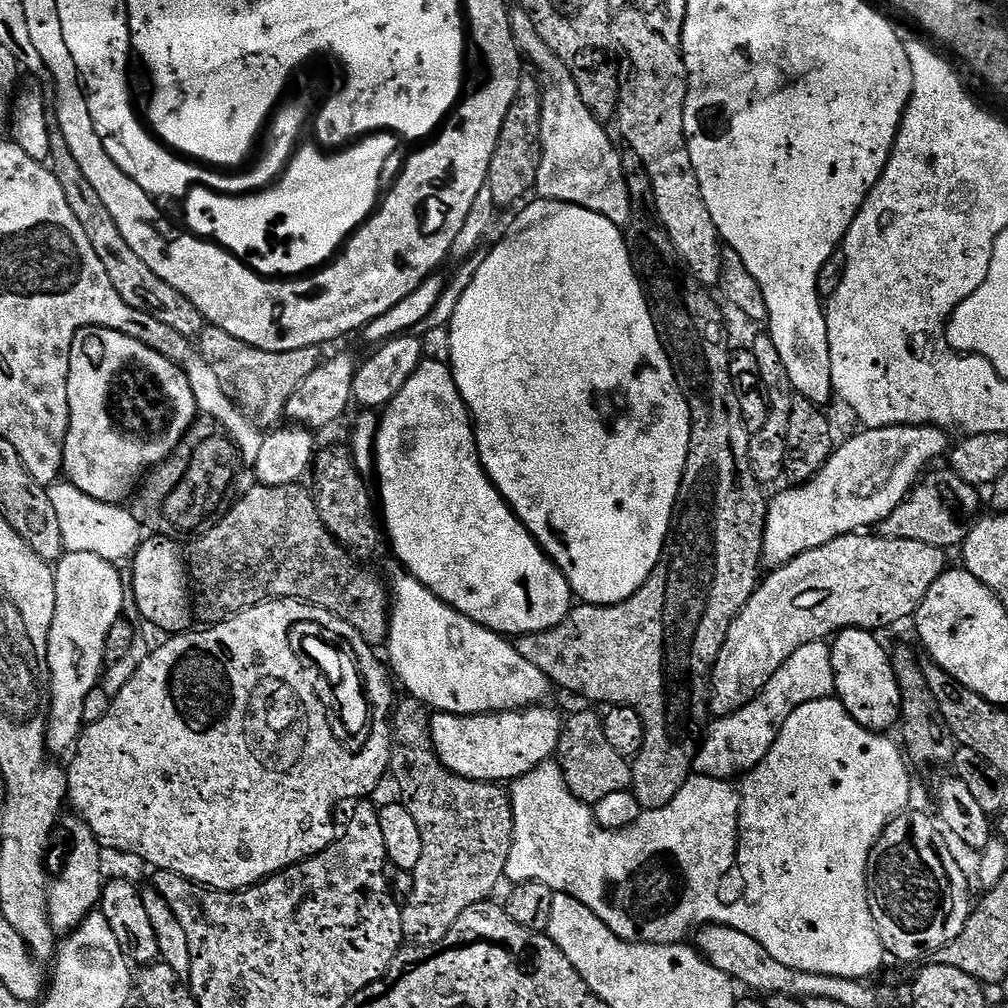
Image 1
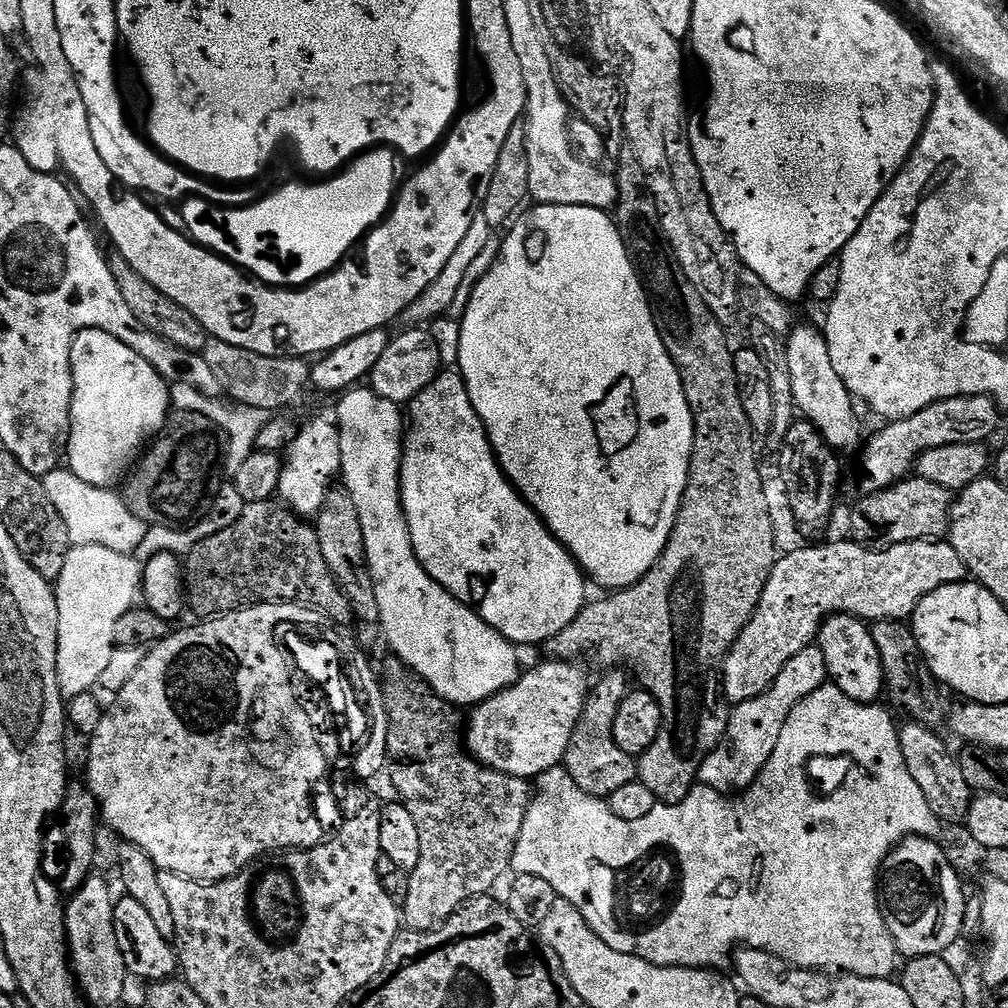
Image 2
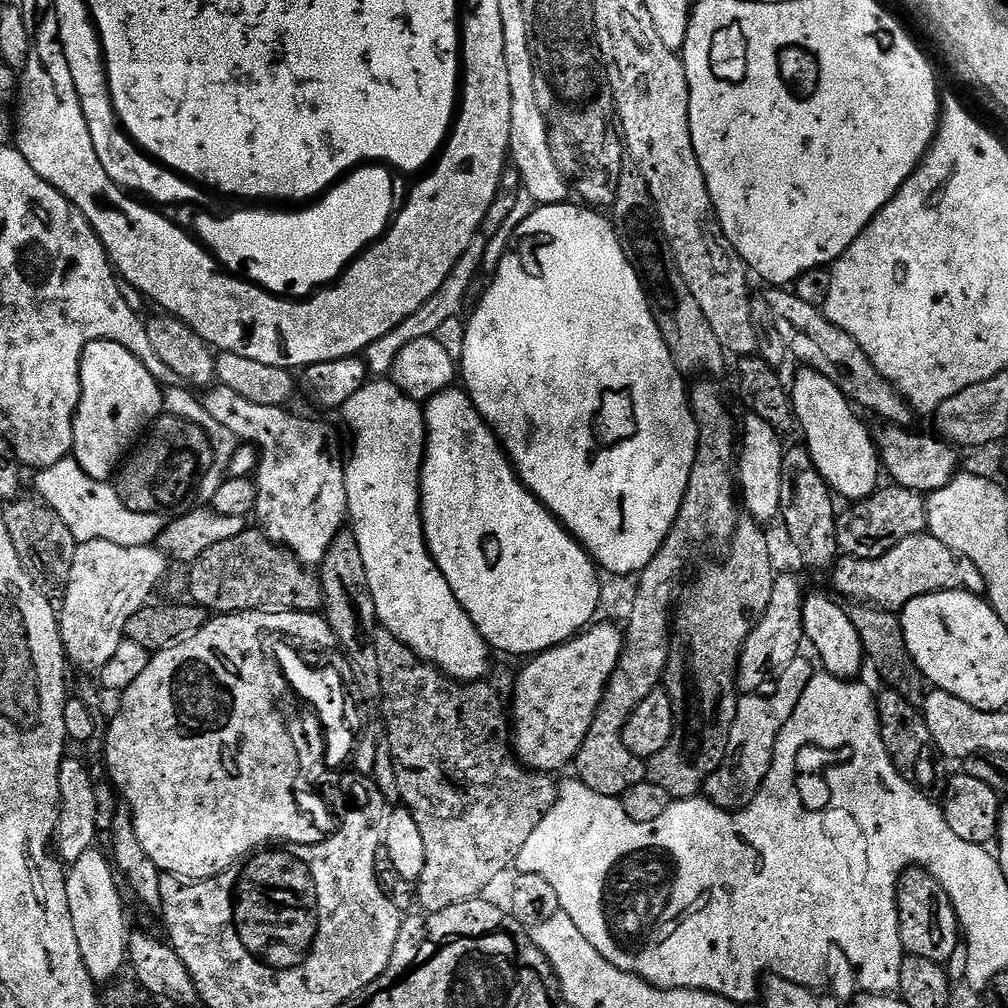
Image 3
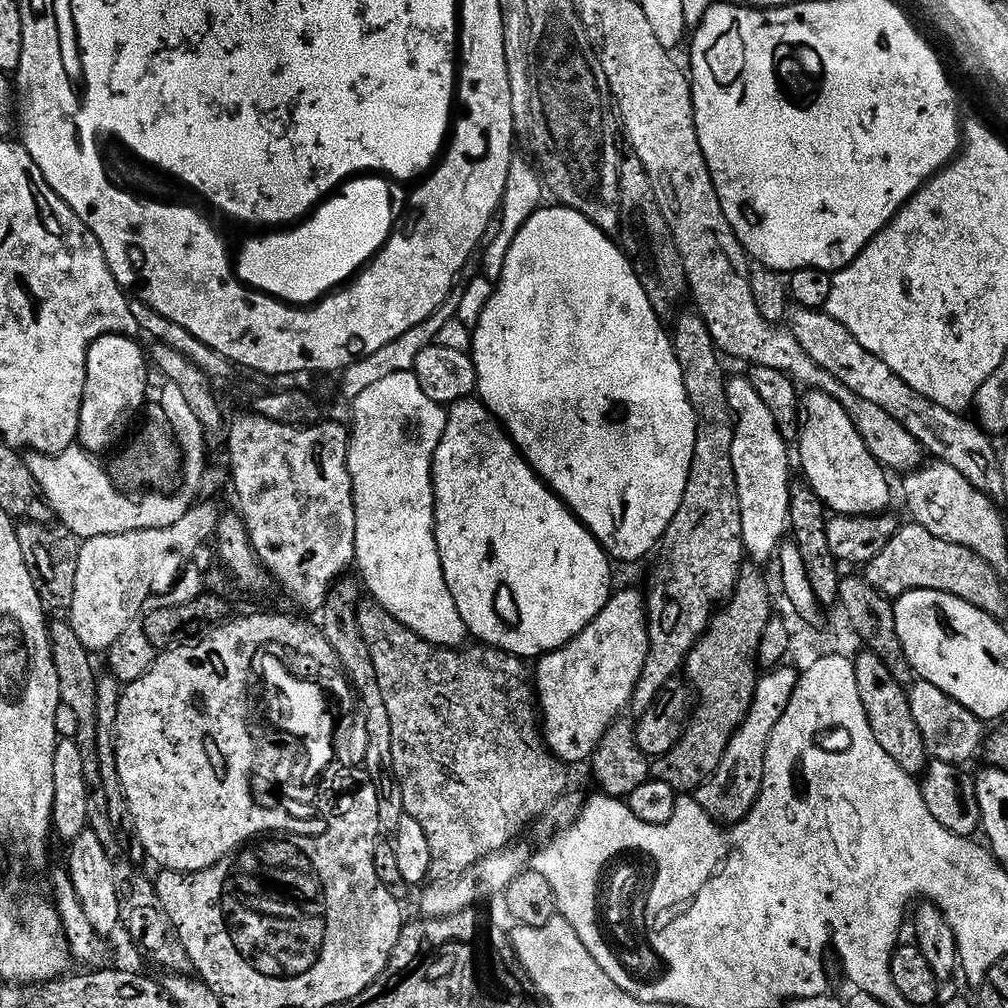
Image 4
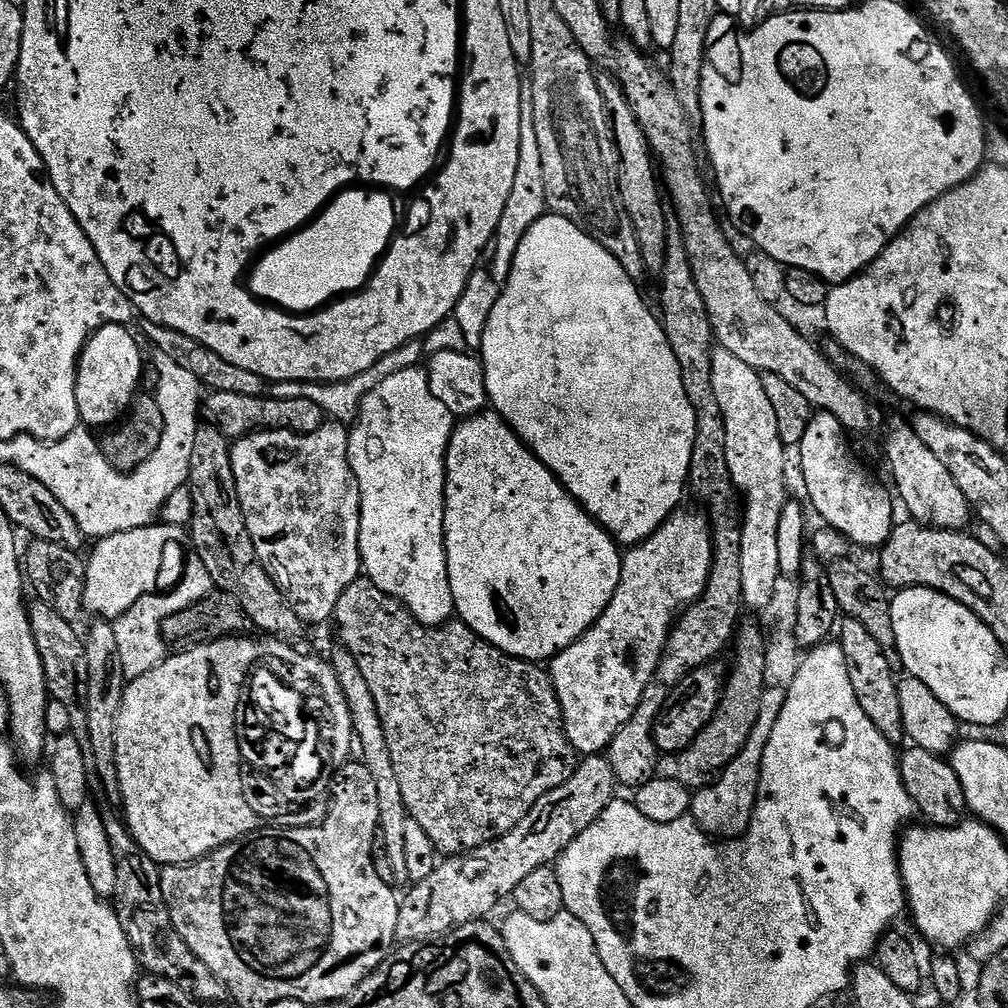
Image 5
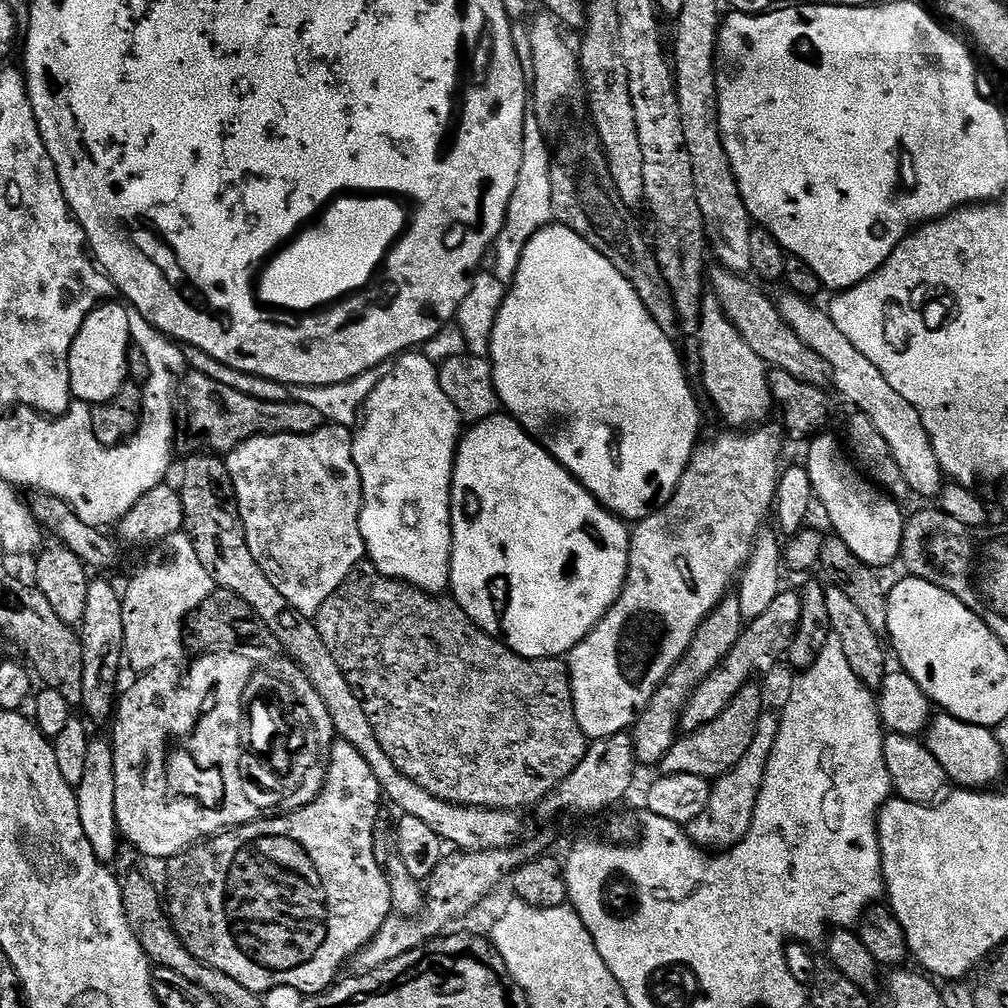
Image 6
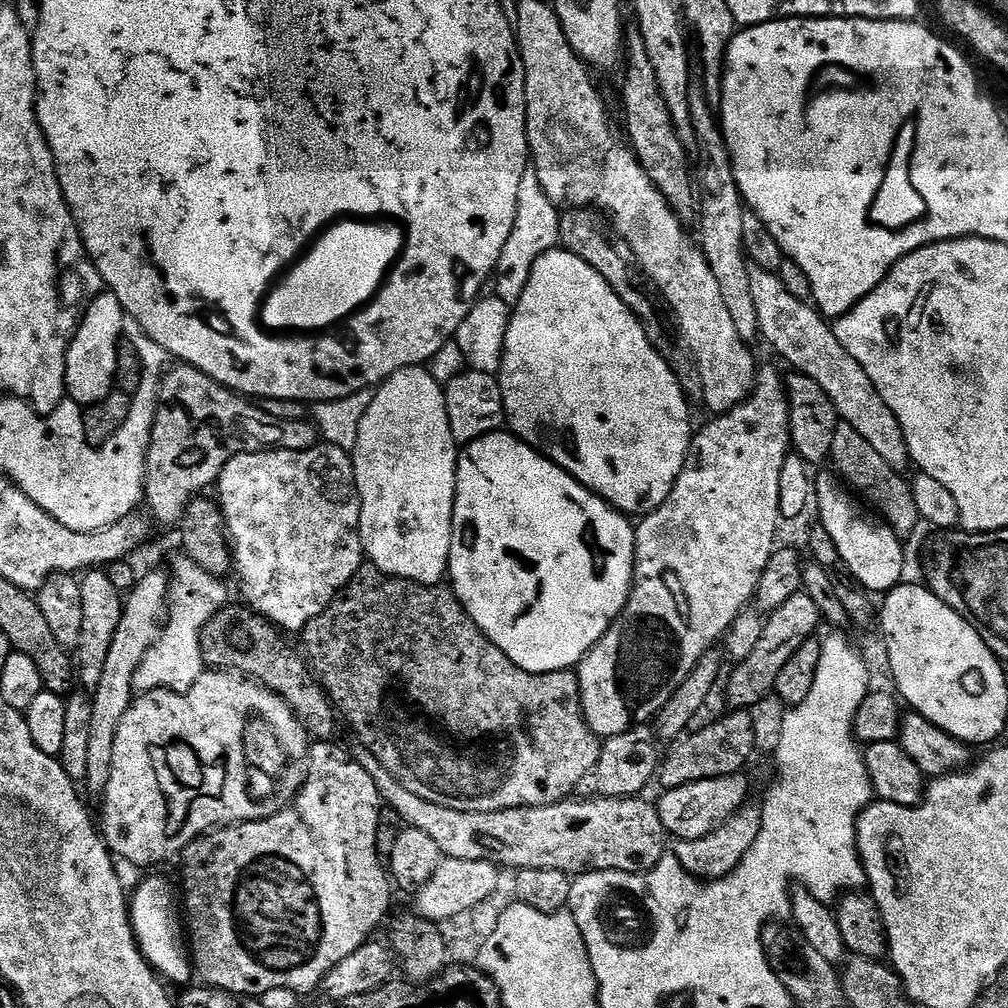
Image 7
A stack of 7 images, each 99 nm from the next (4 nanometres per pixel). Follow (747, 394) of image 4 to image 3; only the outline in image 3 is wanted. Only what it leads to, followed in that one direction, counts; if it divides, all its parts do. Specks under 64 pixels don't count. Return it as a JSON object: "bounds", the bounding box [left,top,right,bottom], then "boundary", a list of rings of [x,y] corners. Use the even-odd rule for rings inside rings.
{"bounds":[738,414,785,522],"boundary":[[[748,414],[742,420],[742,439],[738,444],[738,492],[742,497],[742,504],[748,507],[747,515],[757,522],[769,522],[777,519],[780,515],[780,499],[782,498],[782,458],[784,457],[785,445],[780,445],[781,433],[775,432],[762,418]]]}

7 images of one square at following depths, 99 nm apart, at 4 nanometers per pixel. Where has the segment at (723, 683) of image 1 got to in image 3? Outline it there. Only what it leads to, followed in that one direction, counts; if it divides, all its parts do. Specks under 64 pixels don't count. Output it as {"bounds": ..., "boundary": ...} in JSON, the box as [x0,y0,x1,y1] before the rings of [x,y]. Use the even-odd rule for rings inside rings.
{"bounds":[736,534,984,694],"boundary":[[[931,534],[908,537],[888,553],[873,560],[841,559],[835,565],[831,576],[833,582],[836,583],[837,590],[842,595],[849,596],[852,602],[867,602],[877,608],[889,610],[902,610],[914,598],[935,592],[961,591],[977,594],[984,592],[984,579],[978,566],[974,566],[974,562],[970,562],[970,558],[957,556],[955,552],[950,550],[950,546],[942,546],[942,542],[938,542],[938,538],[934,538]],[[792,574],[777,575],[772,583],[770,606],[766,614],[754,626],[740,651],[740,664],[736,667],[736,683],[744,694],[756,694],[768,679],[779,677],[780,671],[800,655],[800,643],[805,638],[803,632],[803,604],[805,589],[800,589],[797,577]]]}

